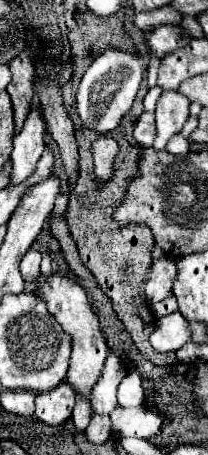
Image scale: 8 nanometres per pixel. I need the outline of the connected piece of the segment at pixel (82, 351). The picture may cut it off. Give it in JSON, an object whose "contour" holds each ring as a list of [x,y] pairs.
{"contour":[[[54,274],[48,282],[40,282],[38,284],[38,290],[36,290],[38,296],[42,296],[48,304],[48,310],[52,316],[56,316],[56,320],[62,324],[64,332],[68,332],[74,340],[74,346],[72,346],[72,356],[70,356],[70,370],[68,370],[68,376],[66,380],[72,384],[72,388],[80,394],[84,394],[86,398],[90,396],[90,388],[94,386],[94,382],[98,380],[100,376],[100,370],[104,366],[104,360],[108,356],[108,346],[106,346],[106,338],[100,330],[100,324],[98,324],[98,318],[94,316],[94,312],[90,310],[88,306],[88,296],[84,292],[84,288],[68,278],[62,278],[58,274]]]}

